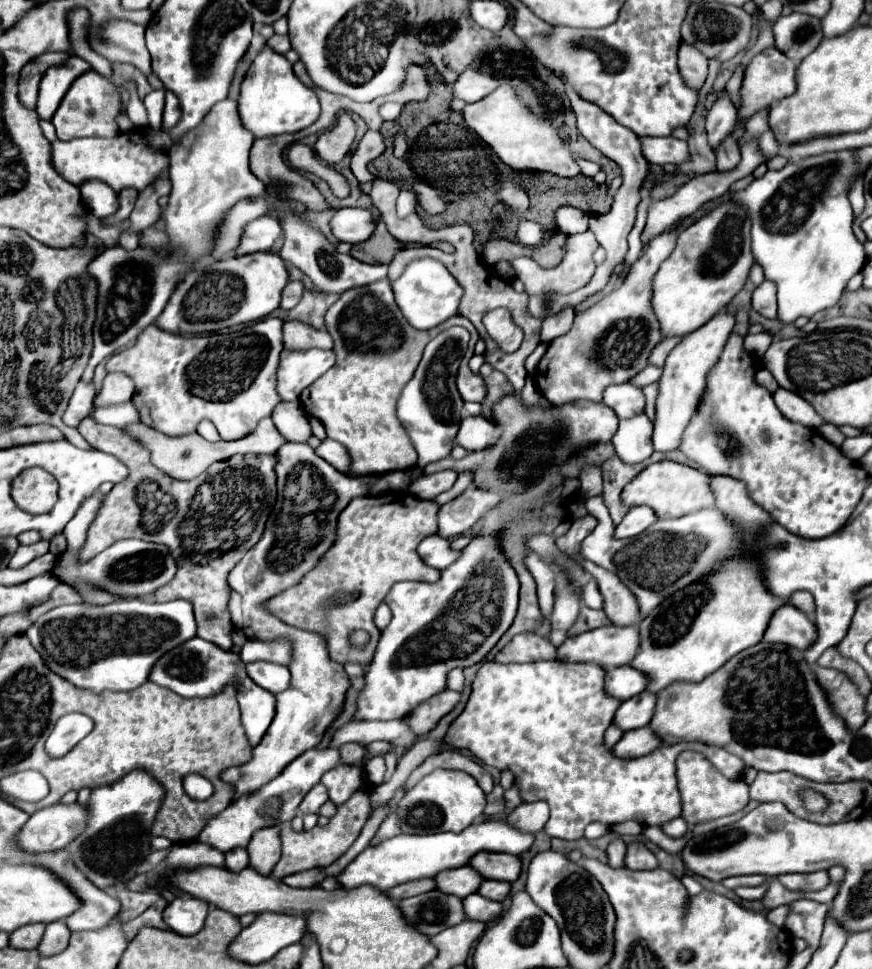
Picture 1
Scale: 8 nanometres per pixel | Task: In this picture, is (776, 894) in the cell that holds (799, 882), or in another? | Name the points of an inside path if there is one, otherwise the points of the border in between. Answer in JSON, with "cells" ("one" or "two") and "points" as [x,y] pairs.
{"cells":"two","points":[[778,877],[778,880],[786,888],[788,888],[788,890],[808,893]]}

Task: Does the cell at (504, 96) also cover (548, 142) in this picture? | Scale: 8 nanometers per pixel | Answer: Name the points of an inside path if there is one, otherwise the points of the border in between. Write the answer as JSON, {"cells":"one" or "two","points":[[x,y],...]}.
{"cells":"one","points":[[523,122]]}

